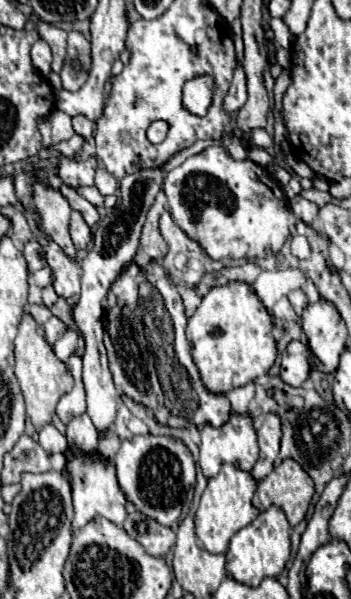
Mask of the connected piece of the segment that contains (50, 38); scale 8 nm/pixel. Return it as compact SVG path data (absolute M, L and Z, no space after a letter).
M40 18L36 20L36 32L52 48L52 54L54 54L52 70L54 72L60 72L62 62L64 62L64 56L66 56L66 32L62 28L54 26L54 24L48 24L48 22L40 20Z

